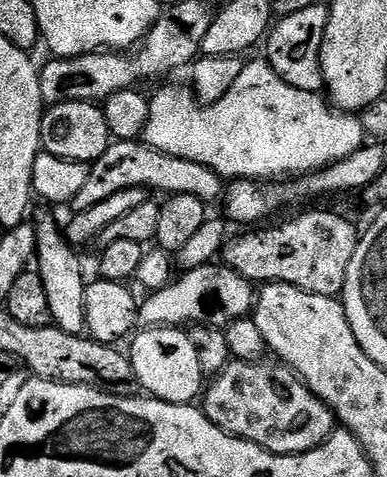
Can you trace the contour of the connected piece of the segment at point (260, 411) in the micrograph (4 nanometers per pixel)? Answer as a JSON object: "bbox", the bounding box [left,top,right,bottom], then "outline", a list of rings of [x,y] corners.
{"bbox":[202,360,334,454],"outline":[[[235,360],[229,361],[228,367],[221,370],[219,374],[215,375],[211,379],[212,387],[207,390],[203,395],[204,402],[202,401],[202,409],[207,418],[214,423],[218,428],[222,428],[225,434],[233,434],[236,438],[244,438],[248,442],[258,444],[262,449],[268,450],[272,454],[305,454],[307,450],[313,450],[323,444],[328,438],[329,434],[334,430],[334,415],[332,409],[324,403],[318,396],[314,396],[314,392],[310,392],[310,388],[301,380],[295,372],[288,366],[285,366],[283,362],[279,360],[261,360],[258,362],[238,362]]]}

